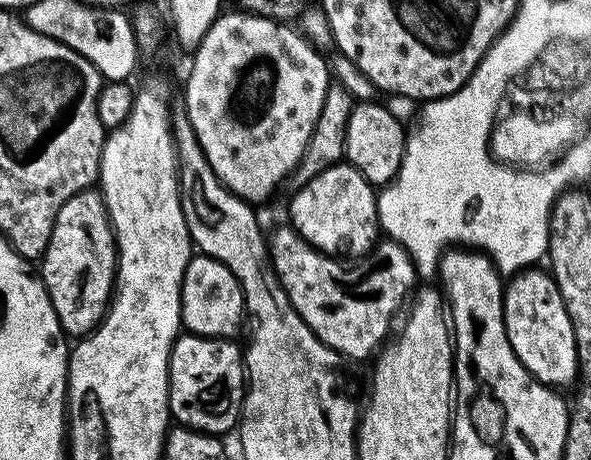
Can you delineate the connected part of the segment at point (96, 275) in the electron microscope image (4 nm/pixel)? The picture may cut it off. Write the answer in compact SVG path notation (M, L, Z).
M86 190L63 202L47 250L39 261L39 275L61 323L62 333L69 338L88 336L109 311L117 282L117 240L100 191Z

